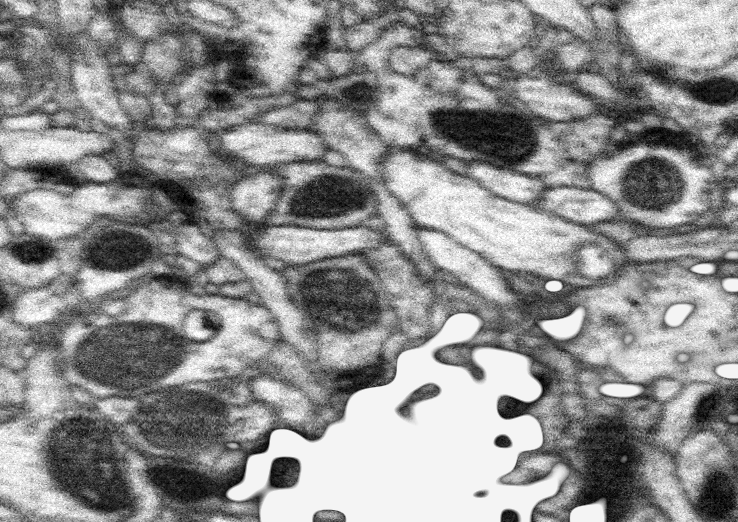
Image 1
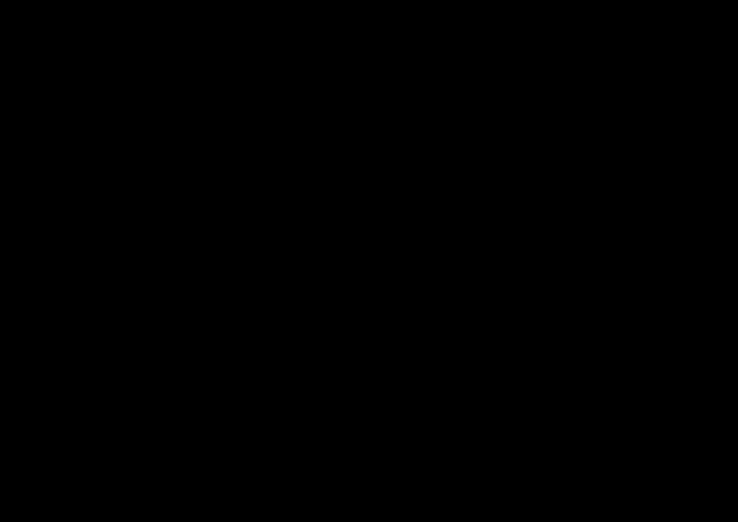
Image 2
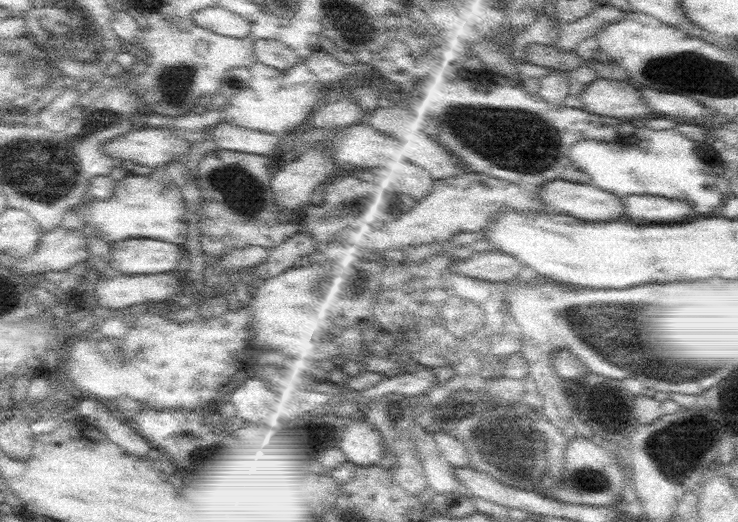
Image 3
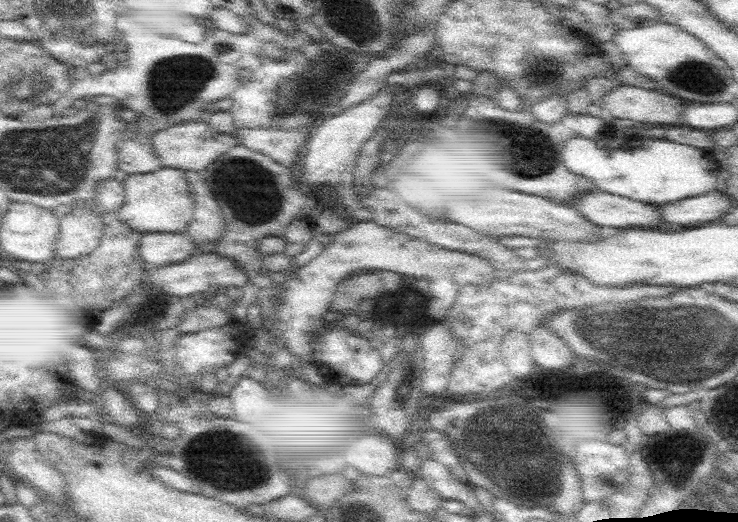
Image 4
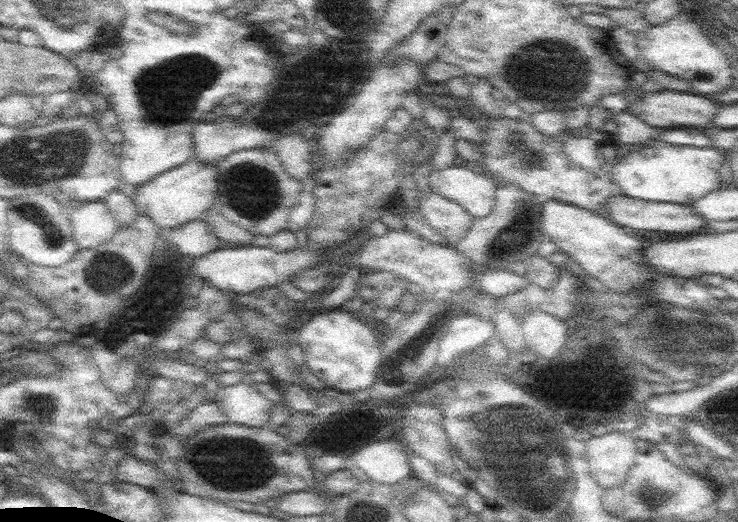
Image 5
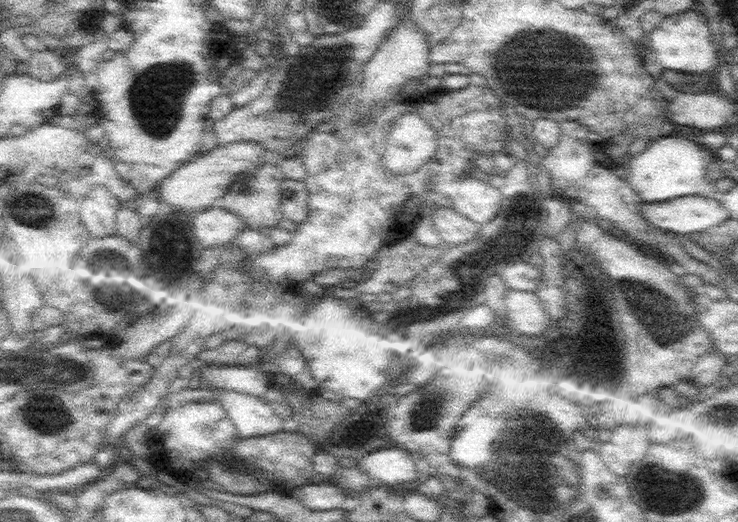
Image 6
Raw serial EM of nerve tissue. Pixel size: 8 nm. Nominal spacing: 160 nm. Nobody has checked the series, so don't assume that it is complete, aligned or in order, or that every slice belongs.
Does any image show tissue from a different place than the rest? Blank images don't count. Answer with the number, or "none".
none

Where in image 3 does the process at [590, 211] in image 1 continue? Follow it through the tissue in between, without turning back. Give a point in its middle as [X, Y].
[651, 208]

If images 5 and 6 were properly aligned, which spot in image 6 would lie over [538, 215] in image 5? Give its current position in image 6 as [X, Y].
[533, 214]

